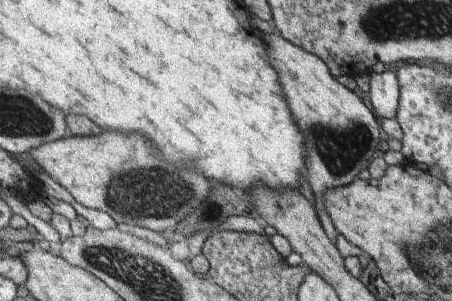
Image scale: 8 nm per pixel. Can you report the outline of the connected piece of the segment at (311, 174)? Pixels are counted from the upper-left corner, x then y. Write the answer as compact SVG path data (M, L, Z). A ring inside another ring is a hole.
M265 34L270 64L278 72L278 82L286 96L286 106L296 118L300 132L306 138L305 177L314 191L315 212L328 239L336 246L335 230L326 206L324 194L338 186L347 186L358 178L378 155L383 133L375 117L364 102L352 91L332 77L328 66L318 57L291 44L281 34Z

